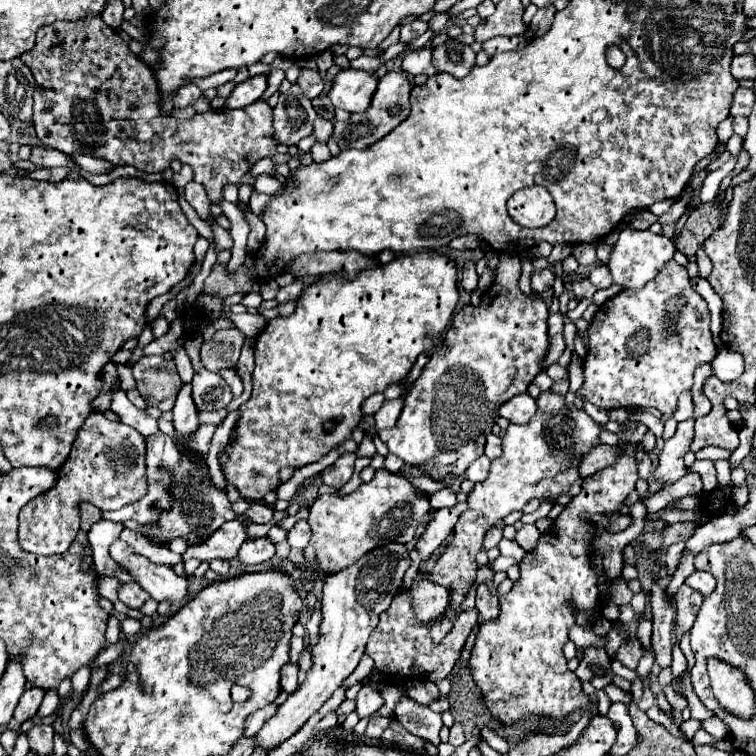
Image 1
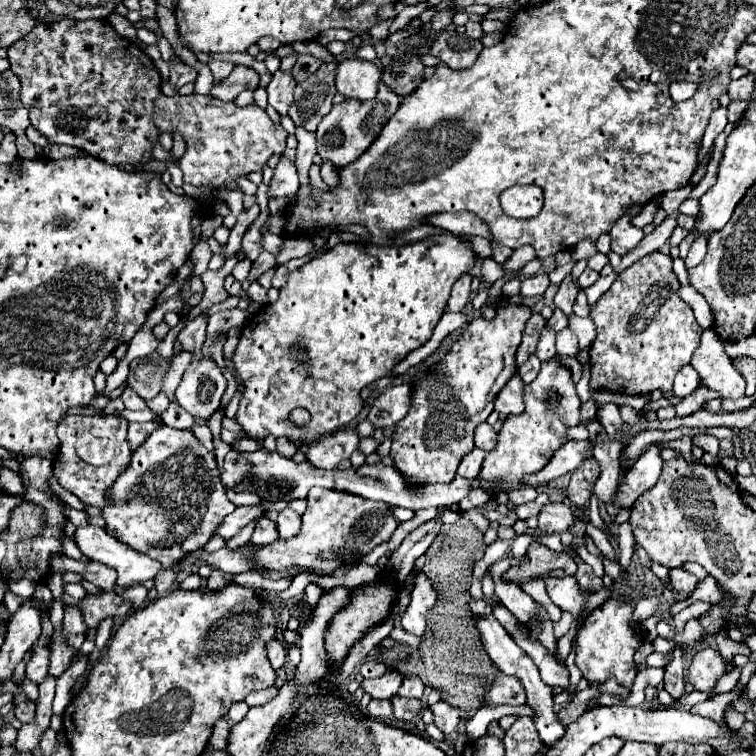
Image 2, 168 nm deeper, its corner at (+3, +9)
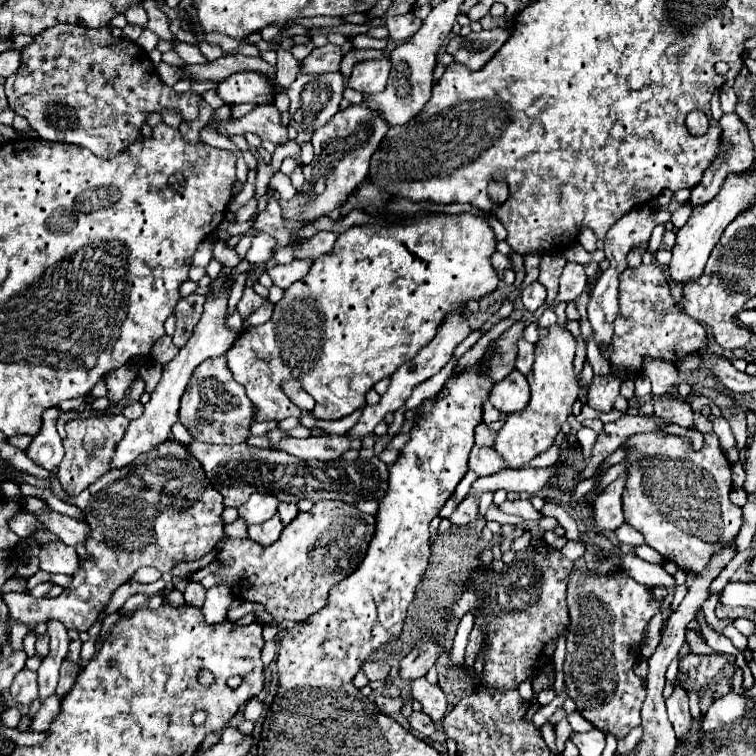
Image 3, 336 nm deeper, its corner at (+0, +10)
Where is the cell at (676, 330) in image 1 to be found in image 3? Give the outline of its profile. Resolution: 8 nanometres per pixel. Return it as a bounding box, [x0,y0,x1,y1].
[601,263,707,375]

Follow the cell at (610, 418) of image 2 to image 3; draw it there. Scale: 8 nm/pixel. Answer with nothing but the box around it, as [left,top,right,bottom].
[587,375,621,413]

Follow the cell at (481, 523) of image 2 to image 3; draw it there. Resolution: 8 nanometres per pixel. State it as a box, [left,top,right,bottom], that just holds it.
[451,495,477,525]

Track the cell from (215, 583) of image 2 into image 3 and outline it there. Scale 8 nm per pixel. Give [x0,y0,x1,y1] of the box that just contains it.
[203,585,235,623]

